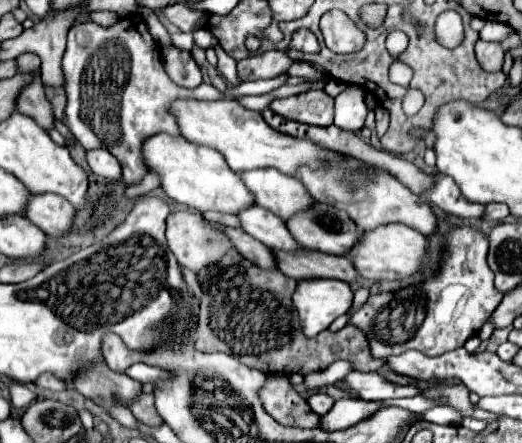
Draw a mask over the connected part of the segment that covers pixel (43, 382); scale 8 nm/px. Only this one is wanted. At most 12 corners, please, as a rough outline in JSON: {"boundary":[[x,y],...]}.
{"boundary":[[53,374],[39,376],[39,388],[61,392],[65,382],[59,382]]}

